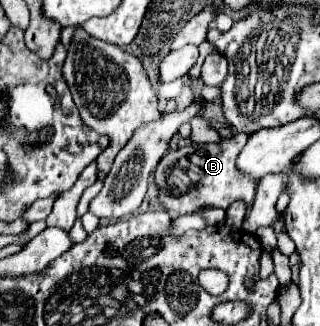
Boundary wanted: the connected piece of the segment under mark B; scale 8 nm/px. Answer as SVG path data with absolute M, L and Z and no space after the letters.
M234 134L232 140L222 140L220 144L190 144L168 150L154 170L160 204L172 214L194 214L206 208L226 210L236 200L244 200L250 208L256 184L236 176L236 156L244 148L246 138L248 134Z

